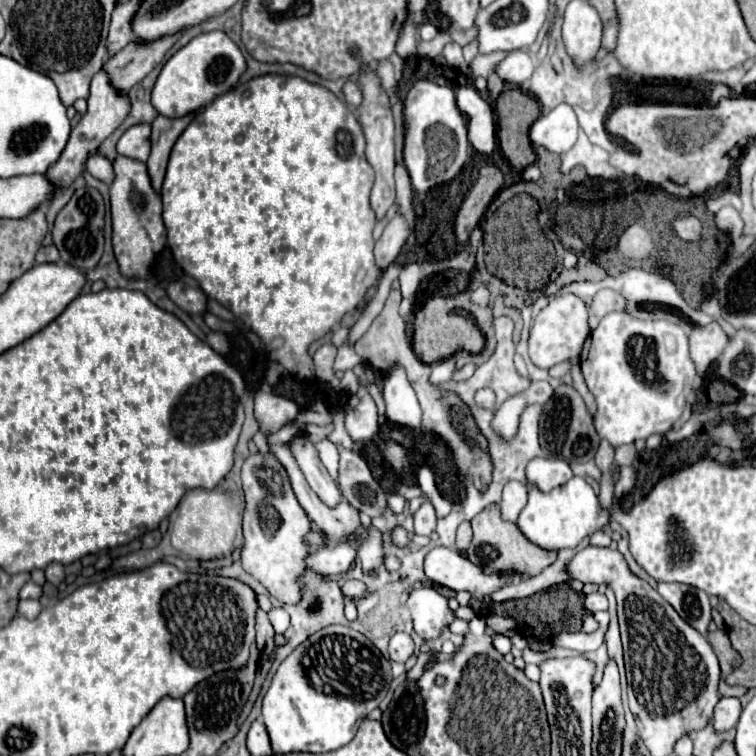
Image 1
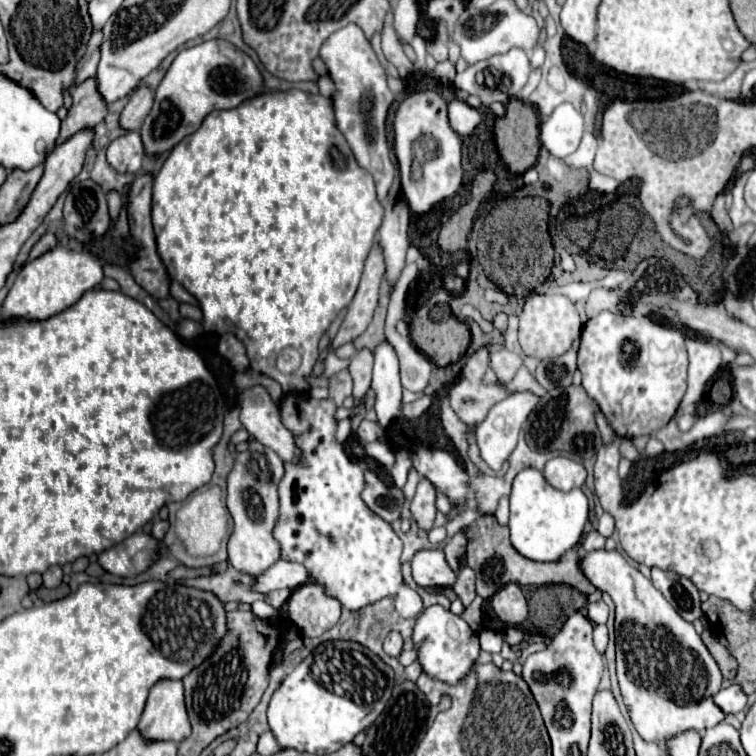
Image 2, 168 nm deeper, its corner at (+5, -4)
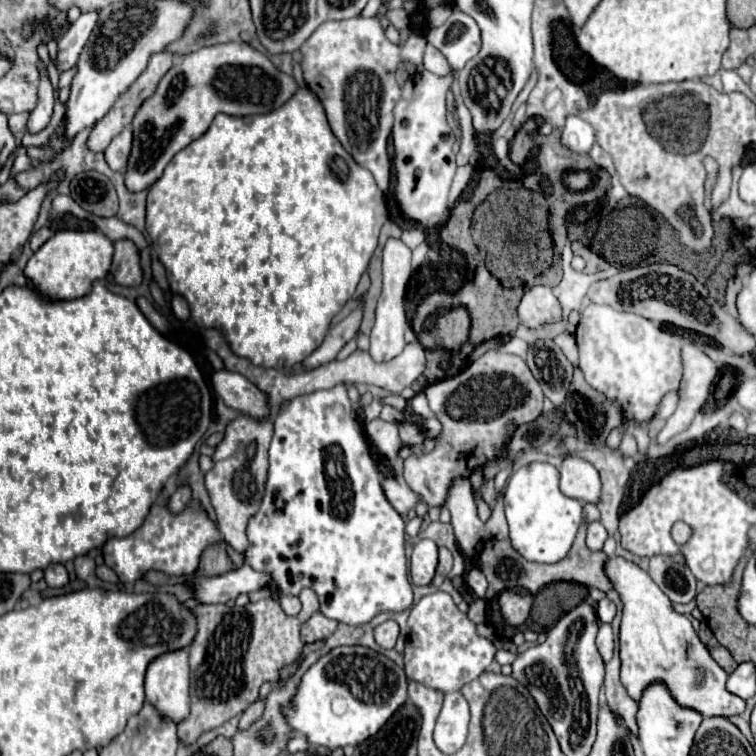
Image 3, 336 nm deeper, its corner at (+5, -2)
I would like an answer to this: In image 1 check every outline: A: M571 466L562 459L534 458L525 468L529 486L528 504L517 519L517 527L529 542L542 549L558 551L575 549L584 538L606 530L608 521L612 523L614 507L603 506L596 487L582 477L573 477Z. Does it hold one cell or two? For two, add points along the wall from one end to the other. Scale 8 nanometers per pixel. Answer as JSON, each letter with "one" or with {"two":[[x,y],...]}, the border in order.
{"A":{"two":[[572,477],[547,492],[535,487],[529,488]]}}

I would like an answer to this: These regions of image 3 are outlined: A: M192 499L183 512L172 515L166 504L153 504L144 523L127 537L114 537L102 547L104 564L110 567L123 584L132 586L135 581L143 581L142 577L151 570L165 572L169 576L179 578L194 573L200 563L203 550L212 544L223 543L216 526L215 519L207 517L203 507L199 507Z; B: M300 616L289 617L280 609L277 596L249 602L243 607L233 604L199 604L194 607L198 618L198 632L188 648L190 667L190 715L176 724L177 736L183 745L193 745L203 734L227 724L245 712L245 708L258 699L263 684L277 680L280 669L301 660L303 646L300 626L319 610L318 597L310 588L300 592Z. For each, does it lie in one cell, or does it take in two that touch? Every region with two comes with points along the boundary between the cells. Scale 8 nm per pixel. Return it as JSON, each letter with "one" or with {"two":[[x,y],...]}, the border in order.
{"A":"one","B":"one"}

